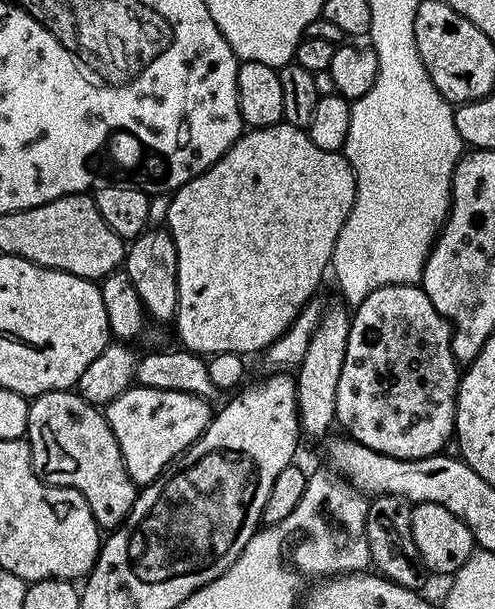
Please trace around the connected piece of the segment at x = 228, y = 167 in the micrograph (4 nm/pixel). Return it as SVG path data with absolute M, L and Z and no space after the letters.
M281 123L278 125L268 125L264 129L249 128L247 132L241 135L239 139L224 152L223 157L221 157L219 161L212 164L206 172L199 173L193 181L186 182L181 189L175 190L175 192L171 194L171 197L172 202L168 205L169 231L167 230L167 232L170 234L170 240L176 244L176 258L178 259L178 267L176 268L176 311L174 314L174 326L176 325L176 333L180 336L181 343L179 344L183 346L185 350L199 355L215 355L217 353L239 353L241 355L249 355L248 353L256 353L259 349L261 349L261 351L267 350L270 345L279 340L279 338L290 328L293 321L300 316L301 309L315 298L312 296L315 295L316 288L319 287L320 280L324 277L324 272L329 272L332 252L336 246L338 235L342 231L342 227L346 223L346 219L354 207L354 199L356 198L356 173L352 170L352 165L347 157L344 156L343 152L337 151L331 153L330 151L322 151L322 147L314 147L314 143L308 138L305 130L287 123Z

